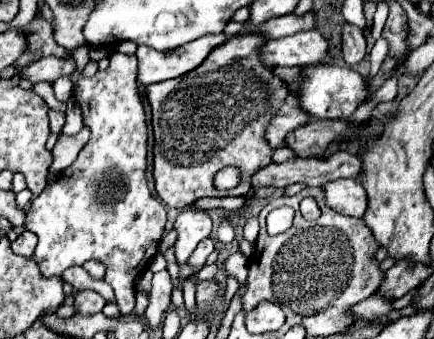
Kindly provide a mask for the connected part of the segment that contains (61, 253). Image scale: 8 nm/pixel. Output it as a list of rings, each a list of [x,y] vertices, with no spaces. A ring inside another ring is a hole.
[[[113,53],[109,57],[109,67],[105,71],[99,71],[95,73],[93,77],[85,77],[83,73],[77,77],[75,81],[75,101],[79,103],[81,107],[81,115],[83,115],[83,125],[89,127],[91,131],[91,139],[87,141],[87,145],[83,147],[83,151],[79,153],[79,157],[67,167],[61,171],[61,175],[43,189],[43,193],[39,197],[35,197],[31,201],[31,207],[27,211],[27,217],[25,217],[25,227],[29,231],[33,231],[37,237],[39,237],[39,243],[37,243],[37,249],[35,249],[35,261],[41,269],[41,273],[45,277],[53,277],[53,275],[63,275],[65,269],[73,267],[73,265],[83,265],[85,261],[89,259],[95,259],[95,261],[101,261],[105,265],[106,274],[104,281],[111,285],[115,299],[117,299],[117,305],[119,305],[119,311],[123,315],[129,315],[135,307],[135,277],[145,271],[147,263],[151,261],[151,257],[155,257],[157,253],[157,245],[159,245],[159,239],[163,235],[163,229],[165,229],[165,221],[167,221],[167,213],[165,213],[165,207],[159,199],[155,199],[147,187],[147,179],[145,179],[145,167],[147,167],[147,123],[145,123],[145,107],[143,107],[143,101],[141,101],[141,95],[139,95],[139,89],[137,89],[137,59],[135,55],[123,55],[123,53]]]

